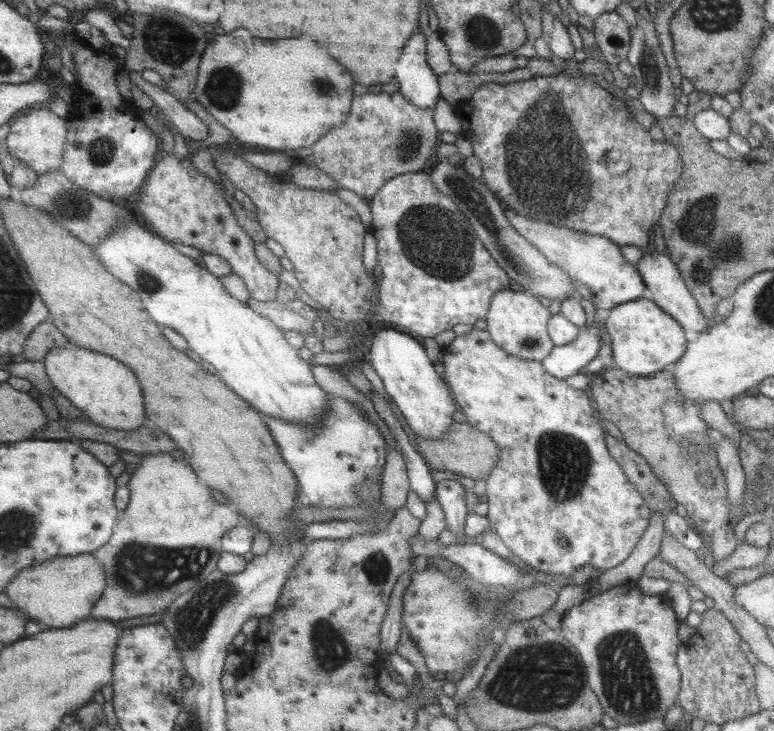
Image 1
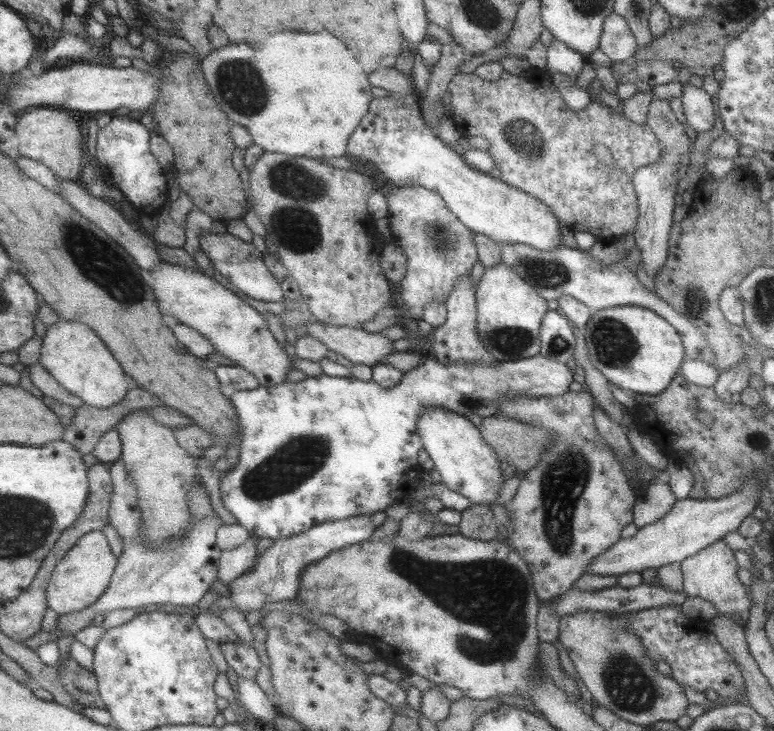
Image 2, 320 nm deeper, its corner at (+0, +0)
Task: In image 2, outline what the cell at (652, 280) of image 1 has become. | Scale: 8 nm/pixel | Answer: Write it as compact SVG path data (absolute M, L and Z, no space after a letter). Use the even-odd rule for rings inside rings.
M653 99L648 106L646 125L653 131L655 138L658 140L660 146L660 159L654 163L649 163L647 166L639 167L635 173L632 174L632 185L636 194L638 202L638 217L636 220L634 236L634 245L637 246L637 254L639 254L639 263L642 264L643 270L649 278L653 278L661 266L665 264L667 258L667 250L669 250L669 234L671 232L671 225L674 223L671 219L673 216L673 207L675 206L675 187L677 186L677 169L679 168L679 160L681 156L687 152L689 148L689 137L683 129L683 125L675 119L675 115L671 112L669 107L669 100L667 99Z

